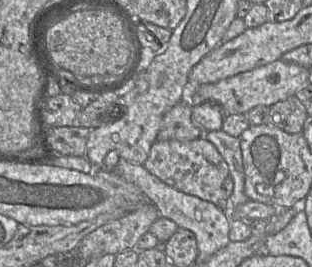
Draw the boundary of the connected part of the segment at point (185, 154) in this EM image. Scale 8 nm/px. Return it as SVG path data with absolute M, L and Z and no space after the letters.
M204 137L188 142L156 140L143 165L169 186L209 201L222 211L229 212L229 198L223 191L223 182L230 175L229 167L217 148Z

